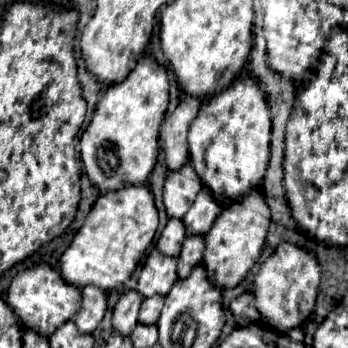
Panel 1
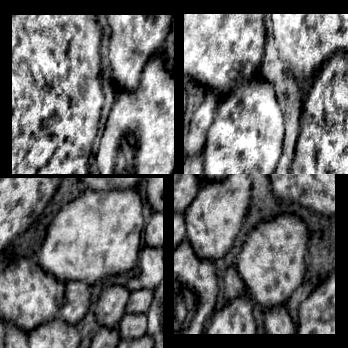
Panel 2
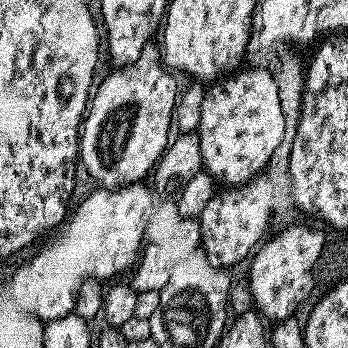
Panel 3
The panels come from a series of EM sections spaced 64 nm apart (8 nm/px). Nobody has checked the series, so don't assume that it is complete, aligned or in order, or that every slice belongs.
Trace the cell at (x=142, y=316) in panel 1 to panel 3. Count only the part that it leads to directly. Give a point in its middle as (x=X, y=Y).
(x=148, y=302)

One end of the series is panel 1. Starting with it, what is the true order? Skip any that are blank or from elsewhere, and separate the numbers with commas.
1, 2, 3

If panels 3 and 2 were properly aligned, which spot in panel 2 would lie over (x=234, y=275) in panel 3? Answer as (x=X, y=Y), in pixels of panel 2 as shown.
(x=219, y=261)

